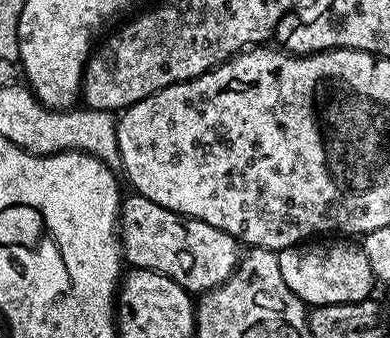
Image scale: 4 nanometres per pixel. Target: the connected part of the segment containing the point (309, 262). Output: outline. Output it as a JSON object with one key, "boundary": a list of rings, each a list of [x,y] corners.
{"boundary":[[[316,239],[311,243],[291,245],[288,249],[276,253],[278,267],[282,271],[282,279],[286,279],[286,287],[298,295],[305,306],[315,307],[326,304],[352,304],[373,296],[374,278],[370,271],[370,262],[366,259],[363,248],[359,244],[351,245],[348,239]]]}

